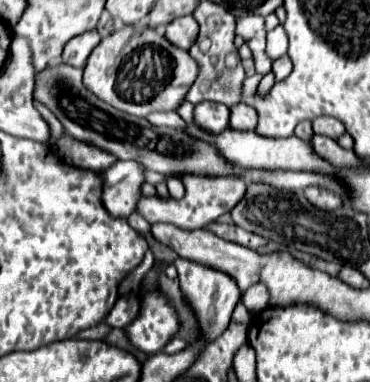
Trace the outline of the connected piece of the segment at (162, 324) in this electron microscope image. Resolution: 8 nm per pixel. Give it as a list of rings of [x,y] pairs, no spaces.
[[[160,291],[146,293],[142,297],[142,309],[134,323],[126,327],[130,343],[144,353],[158,353],[176,333],[178,319],[174,307]]]

